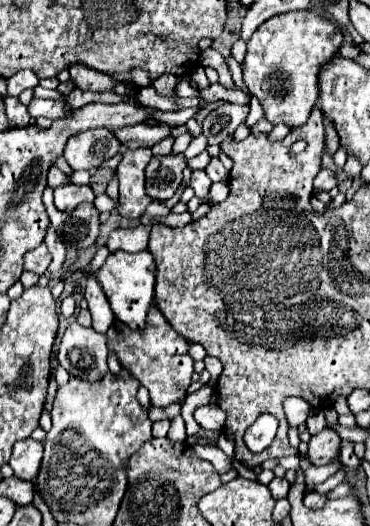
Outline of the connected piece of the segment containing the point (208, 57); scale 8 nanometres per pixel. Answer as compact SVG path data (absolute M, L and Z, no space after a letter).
M214 48L202 50L202 52L200 52L200 64L202 64L202 66L212 66L212 68L218 72L220 84L222 84L224 88L236 90L234 80L232 80L232 76L230 76L230 70L228 70L228 66L226 66L226 62L224 62L224 56L222 56L218 50L214 50Z

